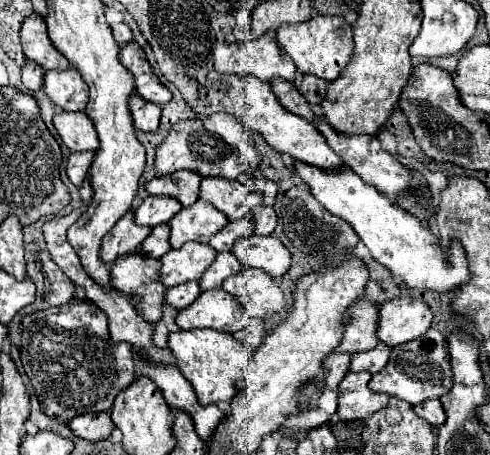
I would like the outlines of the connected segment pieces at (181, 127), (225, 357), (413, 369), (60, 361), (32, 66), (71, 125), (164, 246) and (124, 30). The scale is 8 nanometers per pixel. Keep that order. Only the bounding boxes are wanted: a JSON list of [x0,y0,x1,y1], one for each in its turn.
[[154,112,260,180],[168,330,252,406],[368,330,452,426],[20,300,136,420],[22,60,44,92],[54,110,98,152],[142,224,170,258],[112,22,132,44]]

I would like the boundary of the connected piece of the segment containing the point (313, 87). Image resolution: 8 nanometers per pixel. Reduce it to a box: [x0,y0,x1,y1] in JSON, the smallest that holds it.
[298,74,328,104]

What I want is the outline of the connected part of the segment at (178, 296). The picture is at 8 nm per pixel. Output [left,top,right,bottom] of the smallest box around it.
[164,280,202,310]

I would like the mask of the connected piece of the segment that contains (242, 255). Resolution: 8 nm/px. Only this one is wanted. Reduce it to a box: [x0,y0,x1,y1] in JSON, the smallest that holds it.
[234,236,290,276]

